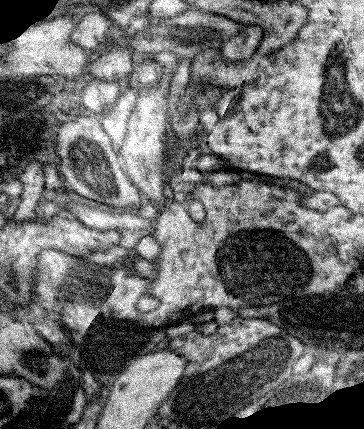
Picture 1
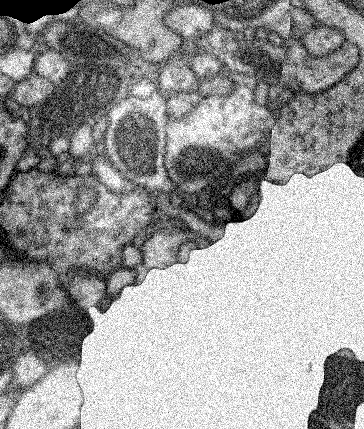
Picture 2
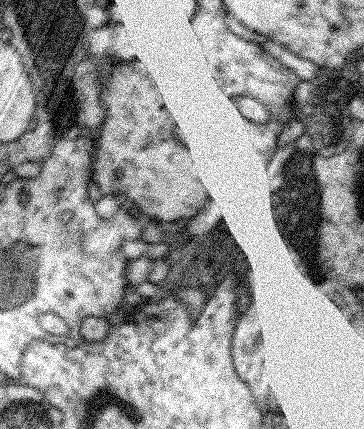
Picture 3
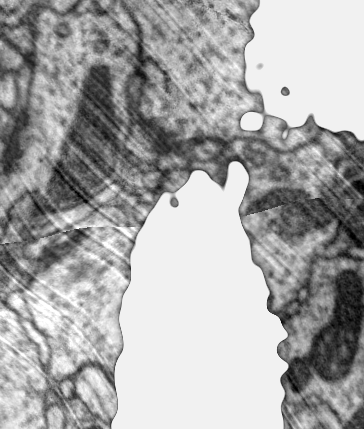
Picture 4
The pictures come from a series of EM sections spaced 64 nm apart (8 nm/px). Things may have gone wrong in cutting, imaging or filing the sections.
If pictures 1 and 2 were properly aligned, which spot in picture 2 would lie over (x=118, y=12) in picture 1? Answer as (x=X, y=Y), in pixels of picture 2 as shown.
(x=228, y=20)

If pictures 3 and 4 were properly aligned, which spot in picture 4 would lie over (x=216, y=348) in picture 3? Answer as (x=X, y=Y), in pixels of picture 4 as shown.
(x=150, y=52)

